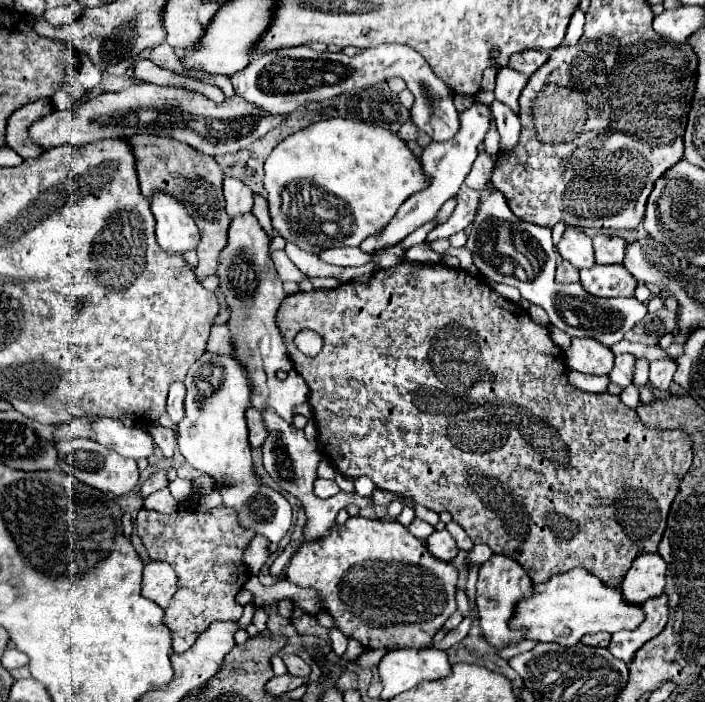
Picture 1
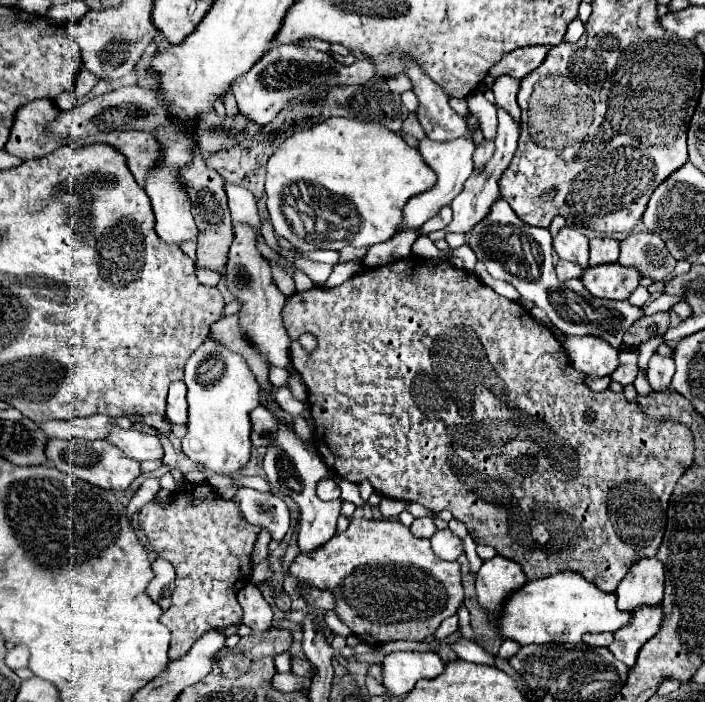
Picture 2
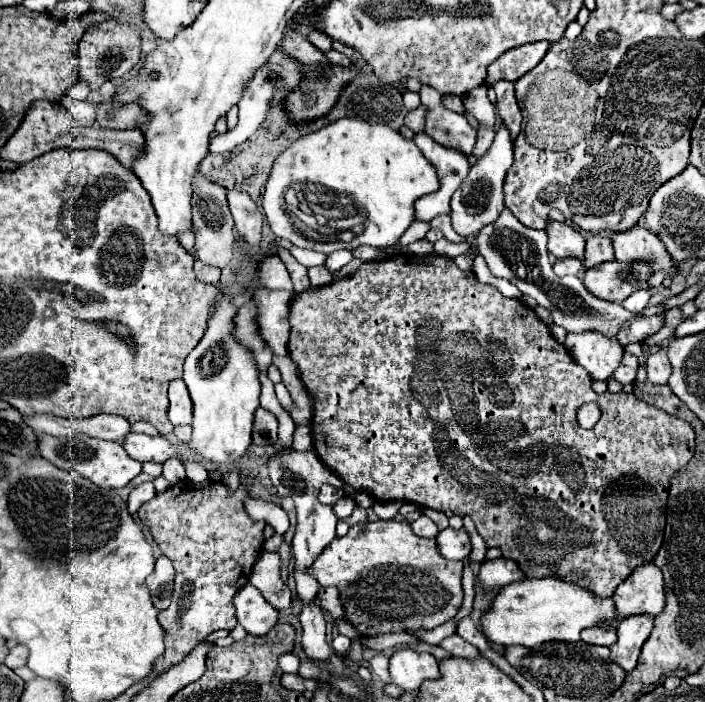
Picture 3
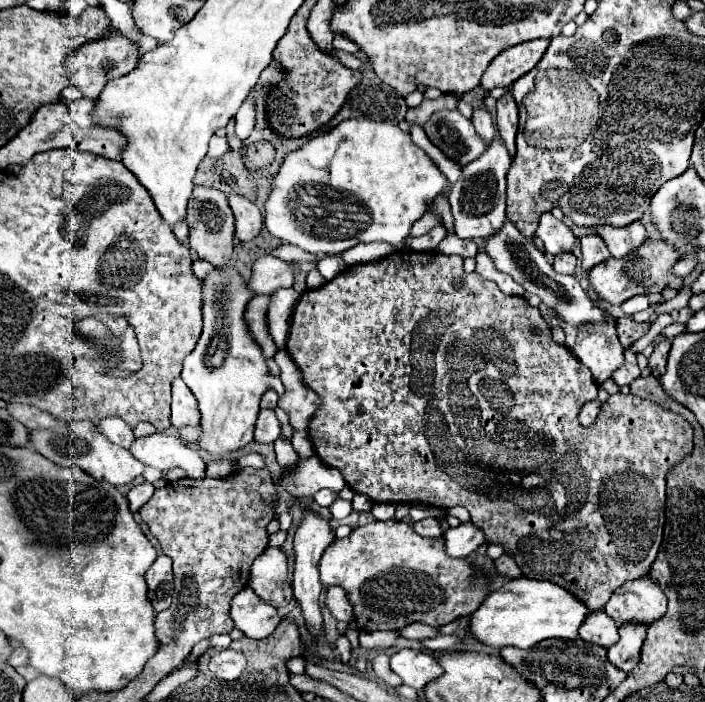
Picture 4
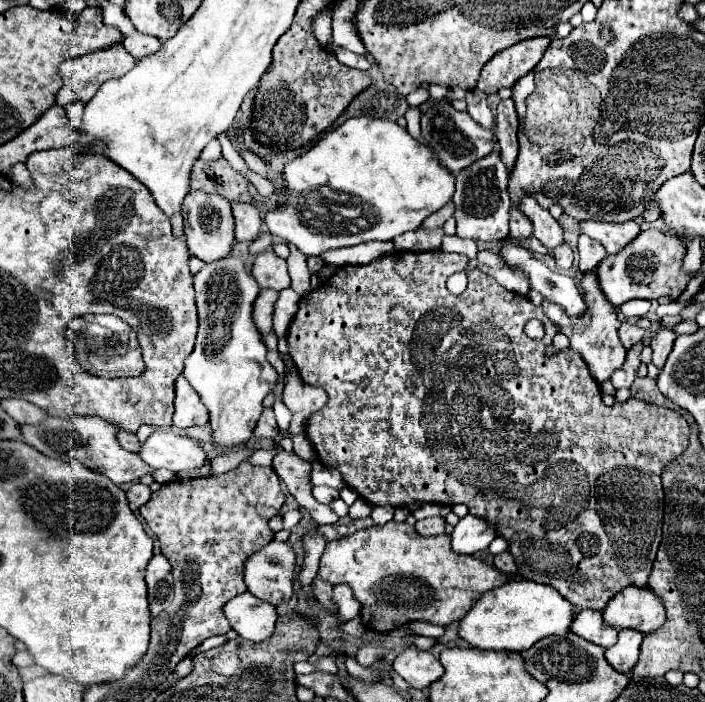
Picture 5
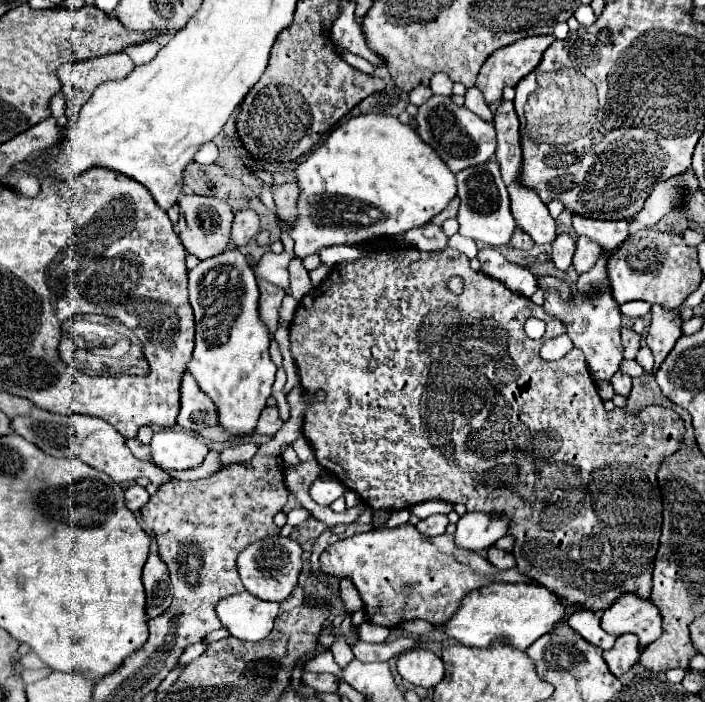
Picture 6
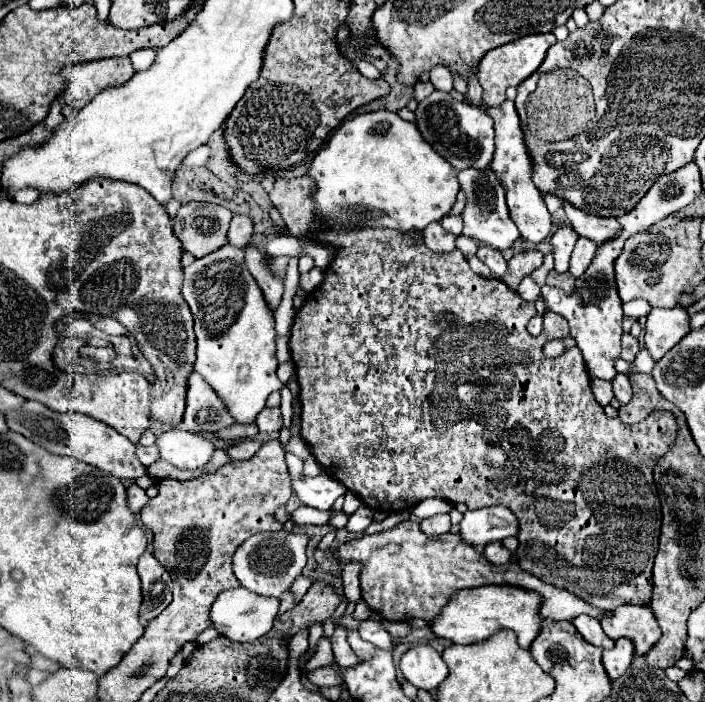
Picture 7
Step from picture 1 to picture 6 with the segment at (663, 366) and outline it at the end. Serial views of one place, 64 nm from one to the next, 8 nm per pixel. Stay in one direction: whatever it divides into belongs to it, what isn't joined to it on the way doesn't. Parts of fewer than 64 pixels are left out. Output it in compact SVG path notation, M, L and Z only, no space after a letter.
M652 306L652 324L648 326L646 342L654 354L654 368L660 368L664 358L670 354L676 340L682 336L682 320L678 314Z

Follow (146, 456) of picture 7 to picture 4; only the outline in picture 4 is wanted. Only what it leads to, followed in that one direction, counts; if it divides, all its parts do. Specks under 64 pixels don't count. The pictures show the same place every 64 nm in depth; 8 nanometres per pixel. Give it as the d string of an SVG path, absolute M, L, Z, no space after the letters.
M106 416L102 420L94 420L94 424L98 426L100 434L106 436L110 442L116 442L120 446L130 446L134 440L132 428L128 424L124 424L120 418L116 416Z

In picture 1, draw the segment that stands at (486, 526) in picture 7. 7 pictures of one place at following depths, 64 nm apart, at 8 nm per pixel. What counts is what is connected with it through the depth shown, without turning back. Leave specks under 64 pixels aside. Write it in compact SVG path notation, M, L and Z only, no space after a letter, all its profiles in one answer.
M434 530L428 538L426 538L426 546L428 546L428 552L438 558L438 560L444 560L444 562L450 562L456 554L458 554L458 546L454 542L454 538L442 530Z

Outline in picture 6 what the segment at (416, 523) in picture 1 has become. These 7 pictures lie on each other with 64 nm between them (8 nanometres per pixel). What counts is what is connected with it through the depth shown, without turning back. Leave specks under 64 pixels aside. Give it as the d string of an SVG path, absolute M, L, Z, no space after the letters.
M440 514L428 516L428 518L424 518L416 524L418 532L424 534L424 536L440 536L440 534L446 532L446 526L448 526L448 518L440 516Z

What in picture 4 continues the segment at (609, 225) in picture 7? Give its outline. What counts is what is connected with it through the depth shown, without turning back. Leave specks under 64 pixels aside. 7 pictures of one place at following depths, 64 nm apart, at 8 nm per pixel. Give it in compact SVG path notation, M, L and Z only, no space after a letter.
M634 222L626 228L608 228L606 226L606 228L594 228L594 230L598 236L604 238L604 242L608 244L610 254L614 258L624 258L646 242L646 228L642 226L642 222Z

